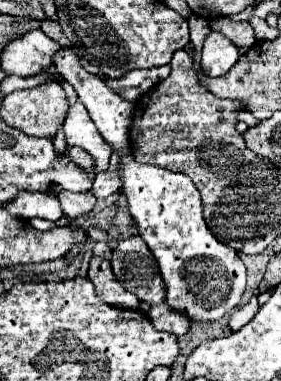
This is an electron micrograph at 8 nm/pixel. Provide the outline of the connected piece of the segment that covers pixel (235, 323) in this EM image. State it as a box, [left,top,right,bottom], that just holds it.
[228,297,258,331]

